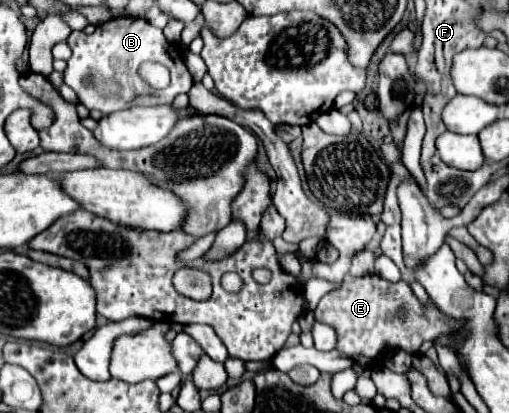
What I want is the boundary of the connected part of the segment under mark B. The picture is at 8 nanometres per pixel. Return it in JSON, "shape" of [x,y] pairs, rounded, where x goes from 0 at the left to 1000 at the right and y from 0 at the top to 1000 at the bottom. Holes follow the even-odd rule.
{"shape":[[[224,44],[224,48],[212,48],[196,63],[189,63],[189,73],[181,82],[141,77],[130,102],[141,116],[141,136],[134,140],[134,160],[126,169],[126,199],[149,223],[153,247],[165,252],[173,266],[196,266],[204,276],[216,276],[216,271],[228,271],[240,262],[259,262],[259,257],[334,252],[350,228],[369,223],[381,203],[381,194],[361,155],[354,111],[330,102],[326,87],[318,82],[318,73],[299,63],[283,44]],[[283,150],[310,150],[334,169],[338,189],[322,218],[306,218],[275,189],[271,165]],[[161,165],[181,165],[185,208],[161,208]],[[212,194],[220,194],[236,208],[232,223],[220,232],[193,218]]]}

